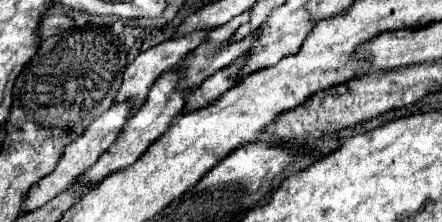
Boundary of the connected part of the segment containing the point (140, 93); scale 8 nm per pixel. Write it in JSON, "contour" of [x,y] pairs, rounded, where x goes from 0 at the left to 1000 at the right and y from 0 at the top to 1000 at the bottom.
{"contour":[[[443,135],[434,153],[376,180],[367,198],[312,243],[303,261],[303,279],[294,279],[290,306],[281,315],[281,351],[276,351],[276,387],[262,423],[262,459],[303,441],[312,468],[321,468],[339,387],[348,378],[348,360],[367,324],[403,297],[434,225],[443,225],[471,171],[471,144],[475,135]]]}

